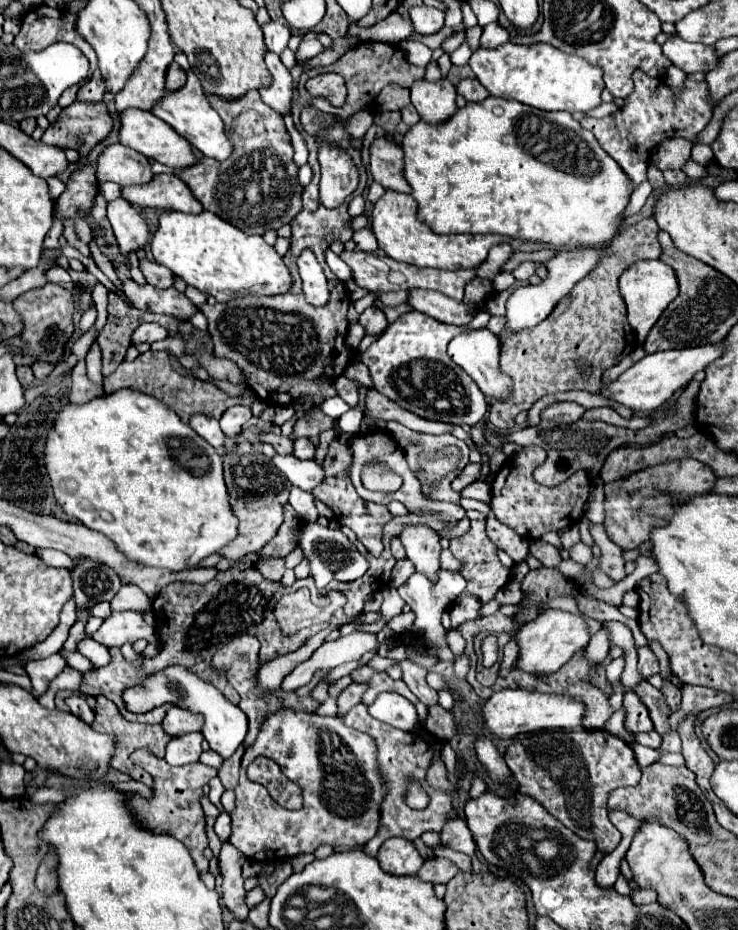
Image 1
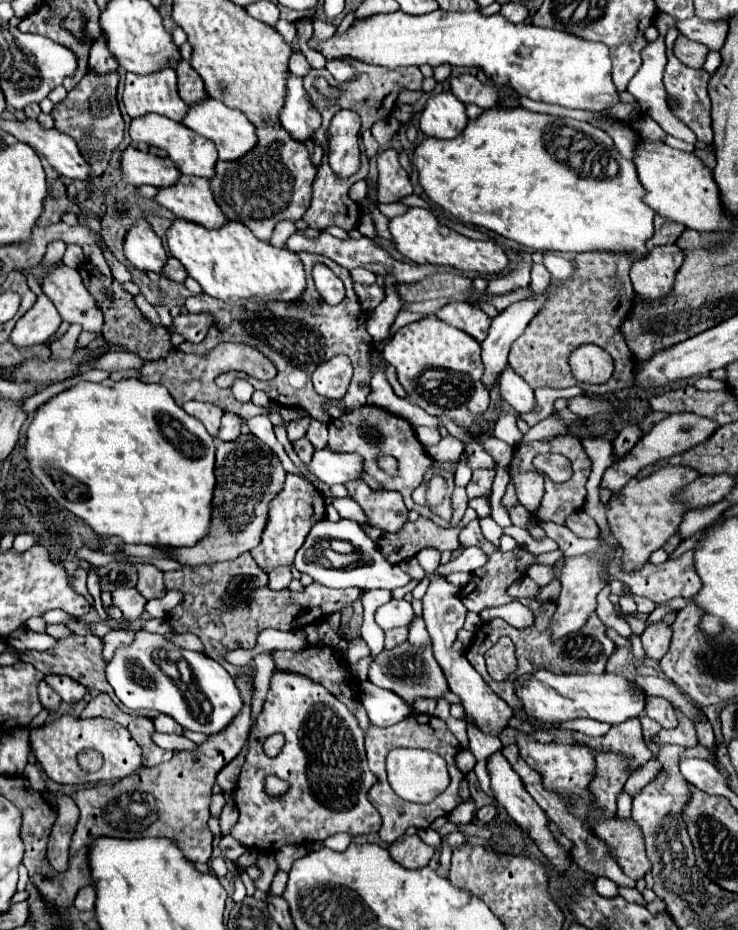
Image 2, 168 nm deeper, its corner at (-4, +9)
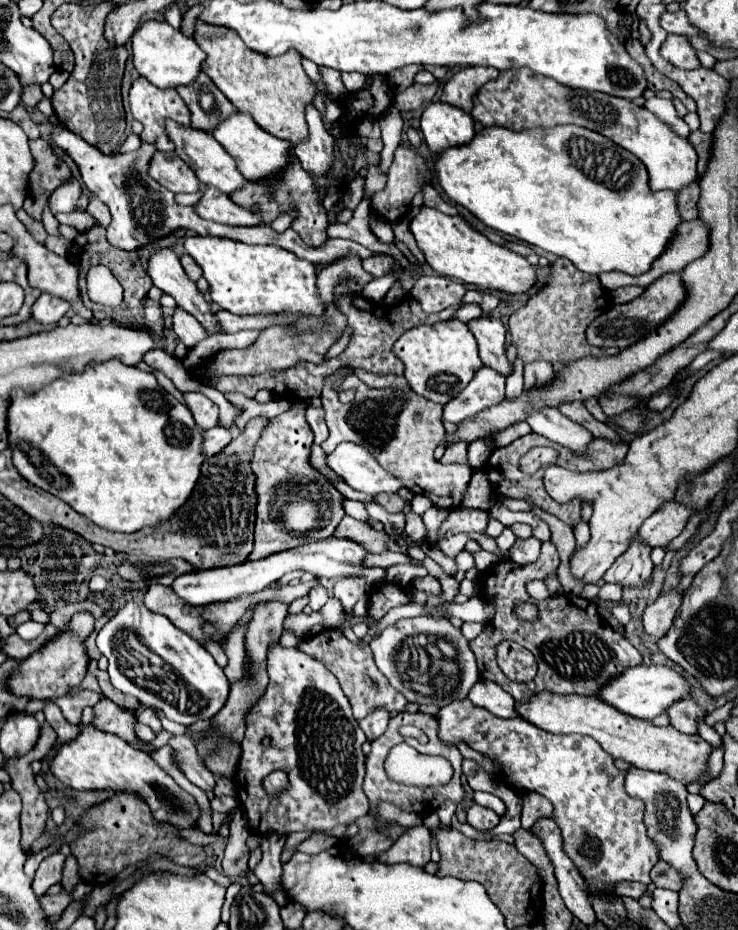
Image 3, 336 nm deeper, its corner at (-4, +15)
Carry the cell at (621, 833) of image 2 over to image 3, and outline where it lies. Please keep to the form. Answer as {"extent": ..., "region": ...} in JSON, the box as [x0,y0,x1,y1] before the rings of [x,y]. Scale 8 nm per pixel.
{"extent":[435,700,659,900],"region":[[[459,700],[441,708],[435,718],[439,722],[439,740],[443,744],[457,746],[459,742],[465,742],[469,748],[477,750],[499,766],[497,778],[501,784],[507,784],[515,792],[537,792],[553,804],[551,820],[559,826],[563,850],[583,876],[589,896],[597,894],[609,900],[613,896],[611,888],[619,882],[651,884],[649,872],[659,862],[659,852],[653,840],[647,836],[647,828],[643,824],[643,802],[625,792],[623,772],[615,768],[613,756],[607,754],[593,738],[581,734],[549,734],[523,718],[503,720],[493,716],[485,708],[473,706],[469,700]]]}

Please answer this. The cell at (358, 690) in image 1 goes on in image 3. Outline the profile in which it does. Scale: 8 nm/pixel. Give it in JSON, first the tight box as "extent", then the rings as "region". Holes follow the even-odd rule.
{"extent":[371,618,479,708],"region":[[[403,618],[387,626],[381,636],[371,642],[371,650],[375,654],[377,668],[389,678],[393,688],[415,704],[435,704],[443,708],[455,700],[465,700],[479,680],[469,640],[461,634],[461,628],[453,626],[447,618]],[[429,644],[435,644],[435,650],[443,652],[441,658],[435,654],[435,674],[431,674],[431,654],[427,652]]]}

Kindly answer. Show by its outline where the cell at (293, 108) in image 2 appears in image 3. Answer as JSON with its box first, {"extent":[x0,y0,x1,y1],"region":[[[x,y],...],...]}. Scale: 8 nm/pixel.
{"extent":[293,106,335,176],"region":[[[309,106],[307,112],[307,124],[309,124],[309,138],[293,148],[293,154],[299,158],[305,172],[311,176],[329,176],[331,168],[335,164],[333,154],[333,138],[321,124],[321,116],[315,106]]]}

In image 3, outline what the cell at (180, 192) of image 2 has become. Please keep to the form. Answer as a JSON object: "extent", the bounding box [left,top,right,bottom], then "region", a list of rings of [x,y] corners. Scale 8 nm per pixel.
{"extent":[195,188,263,226],"region":[[[205,188],[203,200],[195,206],[197,214],[201,218],[219,222],[219,224],[229,224],[229,226],[259,226],[263,224],[261,216],[253,214],[247,208],[237,206],[229,196],[219,192],[217,188]]]}

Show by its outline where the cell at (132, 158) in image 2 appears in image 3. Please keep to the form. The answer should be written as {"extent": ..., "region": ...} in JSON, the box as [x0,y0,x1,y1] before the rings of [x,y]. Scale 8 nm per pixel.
{"extent":[151,152,201,194],"region":[[[157,152],[153,156],[151,176],[173,194],[191,194],[201,190],[201,182],[195,172],[175,152]]]}

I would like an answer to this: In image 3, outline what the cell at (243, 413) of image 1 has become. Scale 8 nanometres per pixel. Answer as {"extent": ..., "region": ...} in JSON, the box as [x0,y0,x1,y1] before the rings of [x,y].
{"extent":[203,428,231,458],"region":[[[211,428],[211,430],[205,430],[203,432],[203,454],[207,458],[219,454],[227,444],[231,442],[231,434],[227,428]]]}

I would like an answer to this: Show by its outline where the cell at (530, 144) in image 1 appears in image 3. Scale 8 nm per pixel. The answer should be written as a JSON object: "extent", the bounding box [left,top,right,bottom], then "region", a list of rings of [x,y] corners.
{"extent":[435,126,681,276],"region":[[[557,126],[557,128],[533,128],[533,130],[525,130],[525,132],[509,132],[507,128],[485,128],[481,134],[477,134],[473,138],[471,144],[465,144],[461,148],[449,148],[445,150],[437,162],[435,162],[435,172],[439,178],[441,188],[445,190],[445,194],[465,206],[469,212],[473,212],[483,224],[487,224],[493,230],[499,230],[503,234],[509,234],[513,238],[519,238],[527,244],[533,244],[545,252],[551,252],[555,256],[567,258],[571,260],[579,270],[587,272],[587,274],[601,274],[601,272],[611,272],[611,270],[621,270],[625,274],[637,276],[637,274],[645,274],[651,264],[667,250],[667,246],[673,242],[675,234],[677,234],[677,226],[681,224],[681,214],[677,208],[677,194],[673,190],[663,190],[663,192],[653,192],[649,188],[649,174],[645,164],[633,156],[631,152],[627,152],[625,148],[613,144],[609,138],[591,132],[587,128],[581,126]]]}

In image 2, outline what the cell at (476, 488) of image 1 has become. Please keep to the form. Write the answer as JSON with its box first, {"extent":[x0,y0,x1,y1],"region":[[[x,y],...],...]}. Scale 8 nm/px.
{"extent":[481,516,503,544],"region":[[[487,516],[487,518],[481,520],[481,530],[483,530],[483,536],[489,542],[493,542],[493,544],[497,544],[501,538],[501,534],[503,534],[503,528],[491,516]]]}

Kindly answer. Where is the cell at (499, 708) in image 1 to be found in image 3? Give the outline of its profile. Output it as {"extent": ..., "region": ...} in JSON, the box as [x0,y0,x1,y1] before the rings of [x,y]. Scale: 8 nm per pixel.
{"extent":[597,666,691,720],"region":[[[637,666],[637,668],[629,668],[629,672],[623,672],[621,676],[617,676],[617,680],[611,680],[611,684],[607,684],[605,688],[601,688],[601,692],[597,694],[601,700],[613,704],[617,710],[635,716],[635,718],[643,718],[643,720],[653,720],[655,716],[667,712],[675,702],[687,698],[691,694],[691,686],[689,682],[675,672],[669,666]]]}

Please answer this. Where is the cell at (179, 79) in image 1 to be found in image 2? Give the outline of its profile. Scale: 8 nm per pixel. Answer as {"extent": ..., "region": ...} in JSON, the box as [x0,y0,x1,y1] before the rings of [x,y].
{"extent":[177,60,207,104],"region":[[[185,60],[177,64],[177,84],[179,84],[179,96],[185,100],[185,104],[193,104],[197,102],[197,98],[207,96],[201,76]]]}

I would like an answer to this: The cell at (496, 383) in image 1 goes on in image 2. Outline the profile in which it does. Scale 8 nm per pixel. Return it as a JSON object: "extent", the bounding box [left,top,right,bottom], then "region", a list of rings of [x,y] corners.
{"extent":[495,364,535,414],"region":[[[507,364],[495,380],[495,388],[499,390],[499,396],[509,402],[519,414],[525,414],[533,408],[535,398],[533,398],[533,390],[529,388],[529,384],[515,374],[515,370]]]}

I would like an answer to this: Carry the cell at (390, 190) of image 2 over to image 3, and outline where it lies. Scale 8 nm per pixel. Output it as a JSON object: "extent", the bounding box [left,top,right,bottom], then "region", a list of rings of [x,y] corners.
{"extent":[369,144,433,222],"region":[[[401,144],[397,150],[395,150],[395,158],[393,158],[393,164],[389,168],[389,182],[387,186],[377,192],[377,194],[371,194],[369,196],[369,206],[371,210],[375,212],[375,216],[379,216],[381,220],[385,222],[399,222],[411,208],[411,200],[413,196],[425,186],[425,184],[431,184],[433,176],[425,164],[425,160],[411,148],[411,146],[405,146]]]}

